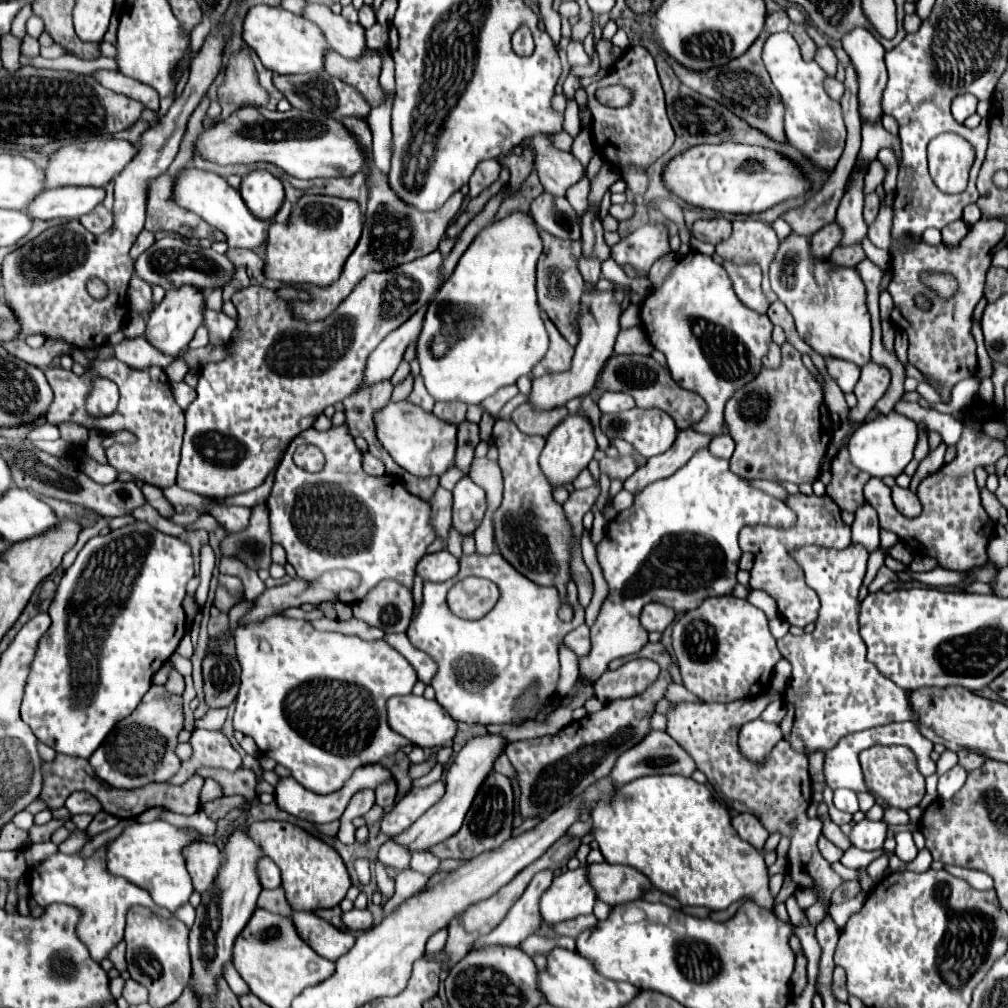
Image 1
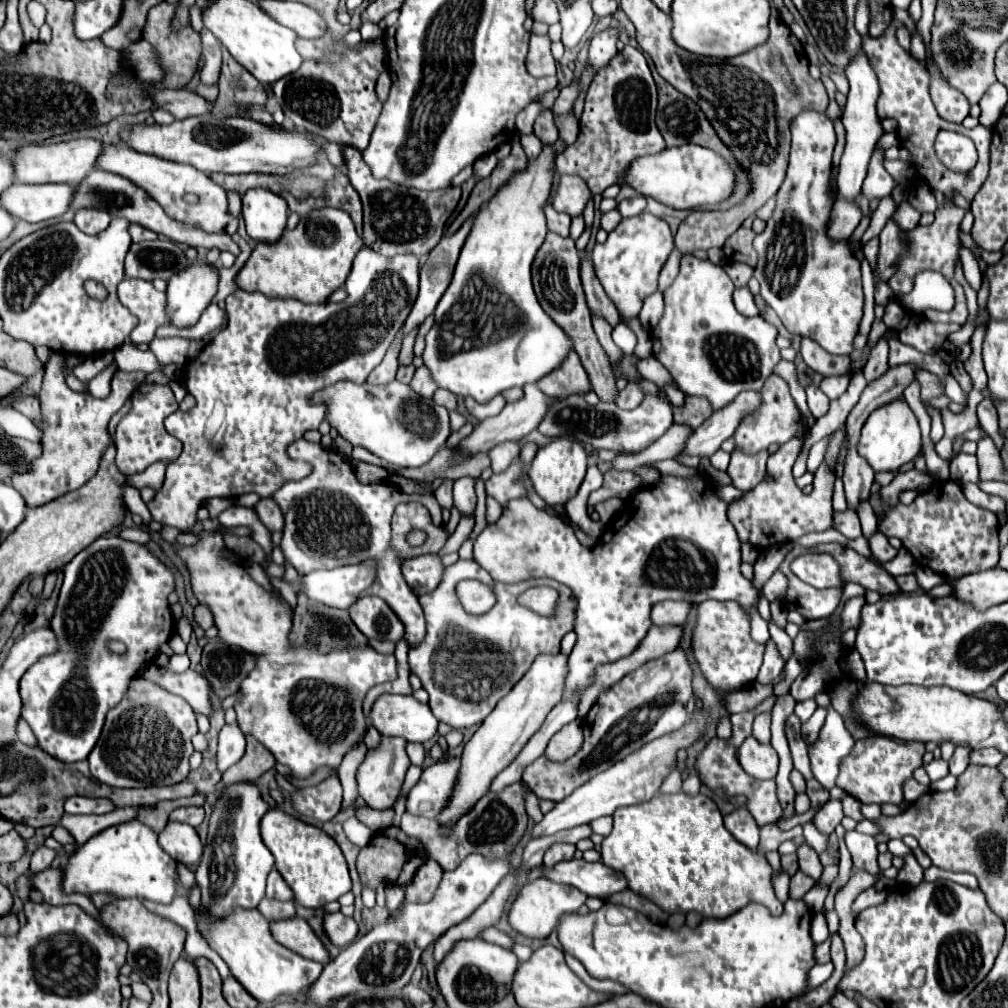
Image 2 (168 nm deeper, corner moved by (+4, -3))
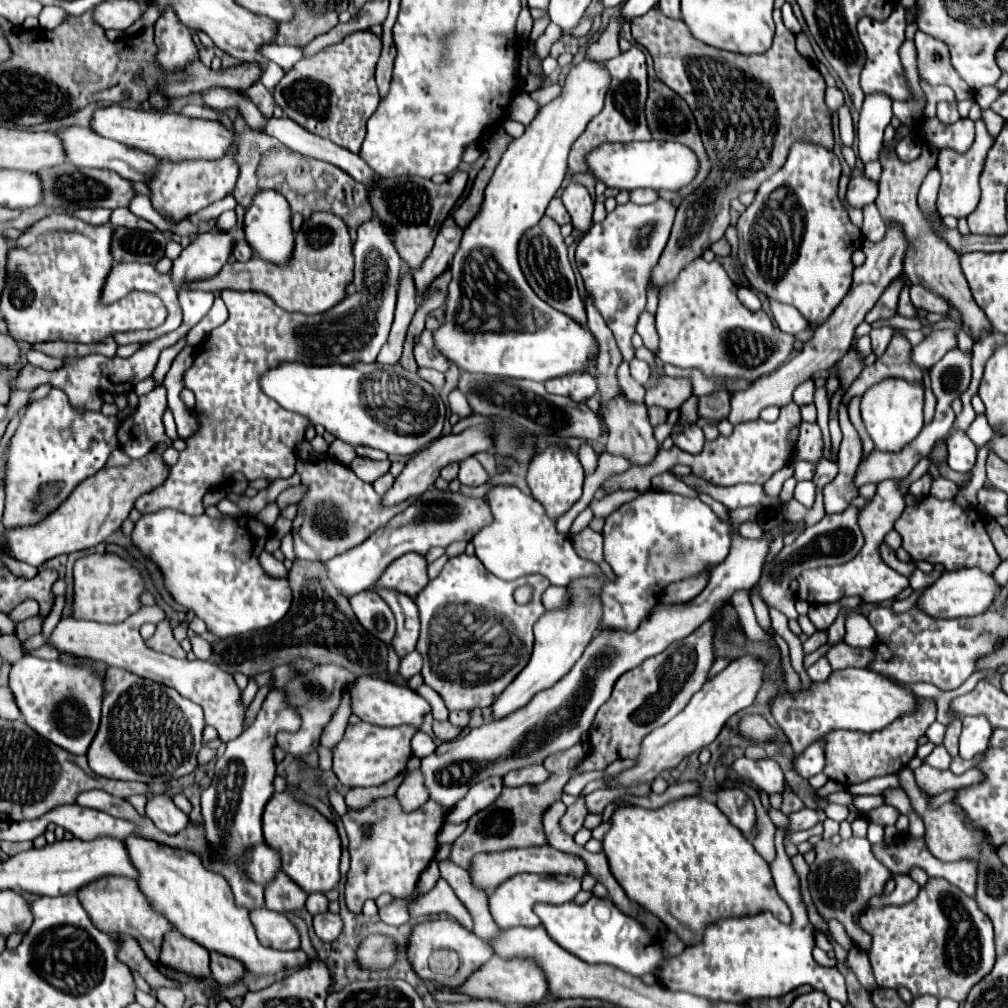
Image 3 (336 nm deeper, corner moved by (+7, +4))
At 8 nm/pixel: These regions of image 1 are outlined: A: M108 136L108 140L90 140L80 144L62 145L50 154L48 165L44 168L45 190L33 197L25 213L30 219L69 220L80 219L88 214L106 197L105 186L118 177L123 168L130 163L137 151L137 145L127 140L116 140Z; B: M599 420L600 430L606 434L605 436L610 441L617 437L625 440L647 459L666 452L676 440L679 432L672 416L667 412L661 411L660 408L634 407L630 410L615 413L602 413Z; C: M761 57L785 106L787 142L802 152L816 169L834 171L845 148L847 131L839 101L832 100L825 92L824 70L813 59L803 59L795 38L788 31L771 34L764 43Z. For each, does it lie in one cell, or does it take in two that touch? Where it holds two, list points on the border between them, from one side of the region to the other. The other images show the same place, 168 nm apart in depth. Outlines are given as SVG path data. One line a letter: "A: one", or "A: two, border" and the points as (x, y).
A: two, border (103, 187), (93, 185), (59, 185), (45, 189)
B: one
C: one

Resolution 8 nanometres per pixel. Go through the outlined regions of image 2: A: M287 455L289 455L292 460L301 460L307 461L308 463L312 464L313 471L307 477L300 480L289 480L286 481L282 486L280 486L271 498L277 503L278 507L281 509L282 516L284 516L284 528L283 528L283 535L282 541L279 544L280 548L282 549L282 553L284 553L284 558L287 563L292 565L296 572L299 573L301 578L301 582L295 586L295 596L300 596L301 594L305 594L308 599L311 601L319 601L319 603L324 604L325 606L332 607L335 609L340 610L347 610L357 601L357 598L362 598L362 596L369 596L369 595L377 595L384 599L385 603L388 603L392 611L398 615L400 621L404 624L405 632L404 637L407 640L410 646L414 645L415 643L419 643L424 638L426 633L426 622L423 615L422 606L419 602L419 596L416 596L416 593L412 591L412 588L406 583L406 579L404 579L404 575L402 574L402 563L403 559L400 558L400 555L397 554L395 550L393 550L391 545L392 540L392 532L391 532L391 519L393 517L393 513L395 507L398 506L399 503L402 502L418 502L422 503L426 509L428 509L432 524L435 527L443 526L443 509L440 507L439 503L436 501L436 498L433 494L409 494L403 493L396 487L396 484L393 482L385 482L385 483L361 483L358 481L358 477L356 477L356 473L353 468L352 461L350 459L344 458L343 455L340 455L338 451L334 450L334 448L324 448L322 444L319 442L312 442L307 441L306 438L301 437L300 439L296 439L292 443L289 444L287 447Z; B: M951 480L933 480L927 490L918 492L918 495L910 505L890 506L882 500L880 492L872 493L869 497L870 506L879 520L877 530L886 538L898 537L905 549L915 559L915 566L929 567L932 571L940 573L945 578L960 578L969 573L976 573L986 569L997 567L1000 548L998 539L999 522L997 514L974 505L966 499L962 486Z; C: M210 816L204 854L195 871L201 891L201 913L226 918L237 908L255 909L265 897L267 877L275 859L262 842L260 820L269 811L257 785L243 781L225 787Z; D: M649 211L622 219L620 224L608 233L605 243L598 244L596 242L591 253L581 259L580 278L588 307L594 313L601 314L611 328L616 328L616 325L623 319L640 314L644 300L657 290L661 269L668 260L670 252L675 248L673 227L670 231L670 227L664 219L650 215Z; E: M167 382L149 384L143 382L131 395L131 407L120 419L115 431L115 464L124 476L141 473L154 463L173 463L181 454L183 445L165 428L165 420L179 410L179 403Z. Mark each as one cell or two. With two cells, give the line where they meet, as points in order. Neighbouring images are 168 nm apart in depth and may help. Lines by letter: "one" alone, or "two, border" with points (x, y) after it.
A: two, border (302, 577), (312, 570), (329, 569), (370, 559), (376, 565), (374, 579), (357, 597)
B: one
C: one
D: two, border (591, 253), (595, 275), (605, 294), (615, 304), (622, 319)
E: one

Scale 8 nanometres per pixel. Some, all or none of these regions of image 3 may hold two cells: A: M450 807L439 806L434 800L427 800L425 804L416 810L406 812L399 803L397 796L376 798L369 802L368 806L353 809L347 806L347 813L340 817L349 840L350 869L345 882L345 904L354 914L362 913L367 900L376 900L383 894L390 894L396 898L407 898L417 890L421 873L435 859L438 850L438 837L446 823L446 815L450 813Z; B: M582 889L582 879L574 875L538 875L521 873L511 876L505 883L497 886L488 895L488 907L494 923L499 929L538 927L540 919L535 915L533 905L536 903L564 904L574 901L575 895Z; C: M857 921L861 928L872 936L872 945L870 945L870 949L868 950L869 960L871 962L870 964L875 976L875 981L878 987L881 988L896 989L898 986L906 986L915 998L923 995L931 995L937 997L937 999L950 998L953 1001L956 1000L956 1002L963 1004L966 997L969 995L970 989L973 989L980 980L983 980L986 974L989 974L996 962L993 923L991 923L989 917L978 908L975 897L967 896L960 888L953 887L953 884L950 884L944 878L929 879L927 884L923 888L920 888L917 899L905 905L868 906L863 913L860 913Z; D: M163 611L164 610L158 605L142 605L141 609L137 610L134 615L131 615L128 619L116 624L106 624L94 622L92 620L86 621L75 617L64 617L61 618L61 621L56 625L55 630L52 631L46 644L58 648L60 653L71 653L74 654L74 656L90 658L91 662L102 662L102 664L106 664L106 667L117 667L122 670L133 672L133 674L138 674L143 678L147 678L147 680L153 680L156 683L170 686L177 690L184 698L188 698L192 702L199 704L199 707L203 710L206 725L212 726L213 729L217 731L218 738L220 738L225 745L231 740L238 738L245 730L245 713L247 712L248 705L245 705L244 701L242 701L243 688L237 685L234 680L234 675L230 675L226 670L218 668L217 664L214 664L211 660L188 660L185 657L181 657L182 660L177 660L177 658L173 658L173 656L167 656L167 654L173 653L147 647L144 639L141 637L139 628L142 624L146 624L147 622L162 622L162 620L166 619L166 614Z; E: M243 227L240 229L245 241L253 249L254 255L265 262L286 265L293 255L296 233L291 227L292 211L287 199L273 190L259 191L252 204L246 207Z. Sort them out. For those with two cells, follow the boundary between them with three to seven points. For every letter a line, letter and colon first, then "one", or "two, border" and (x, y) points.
A: one
B: one
C: one
D: one
E: one

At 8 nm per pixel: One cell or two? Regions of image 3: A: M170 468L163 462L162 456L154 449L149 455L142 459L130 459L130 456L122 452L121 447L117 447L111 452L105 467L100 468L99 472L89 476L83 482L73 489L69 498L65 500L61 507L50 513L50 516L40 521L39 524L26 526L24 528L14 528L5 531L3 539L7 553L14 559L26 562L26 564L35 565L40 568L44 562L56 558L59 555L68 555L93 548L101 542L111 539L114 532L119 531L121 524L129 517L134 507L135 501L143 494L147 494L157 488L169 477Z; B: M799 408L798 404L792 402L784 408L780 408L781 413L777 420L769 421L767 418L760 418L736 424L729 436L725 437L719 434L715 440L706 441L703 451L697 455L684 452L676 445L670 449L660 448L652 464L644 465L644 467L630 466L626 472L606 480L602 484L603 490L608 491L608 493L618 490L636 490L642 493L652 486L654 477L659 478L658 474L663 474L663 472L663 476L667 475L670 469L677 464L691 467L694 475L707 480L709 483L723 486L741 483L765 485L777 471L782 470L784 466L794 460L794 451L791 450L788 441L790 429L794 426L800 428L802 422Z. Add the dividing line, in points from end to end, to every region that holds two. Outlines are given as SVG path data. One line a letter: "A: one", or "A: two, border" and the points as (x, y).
A: one
B: one

